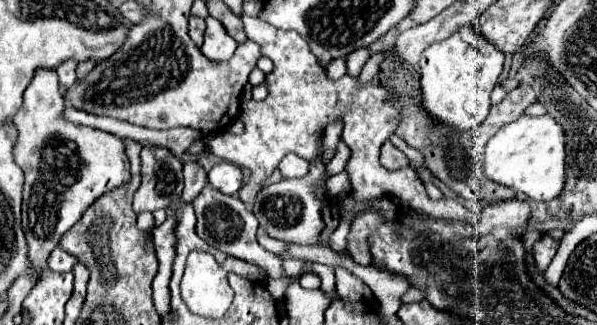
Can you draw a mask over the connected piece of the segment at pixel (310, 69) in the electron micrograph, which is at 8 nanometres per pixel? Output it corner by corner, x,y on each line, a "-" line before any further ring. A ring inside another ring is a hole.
242,16
242,22
246,28
246,36
254,40
256,44
260,44
262,56
274,62
274,72
266,76
268,98
262,102
246,100
242,104
242,110
240,110
240,120
244,122
242,134
220,132
212,136
212,140
208,142
208,148
222,160
234,162
238,166
248,166
250,180
238,192
242,202
246,202
248,206
254,204
254,196
258,196
258,190
262,190
264,180
278,168
280,160
288,152
294,152
306,160
312,160
318,154
318,140
316,140
318,130
330,124
332,120
342,118
344,122
342,140
352,150
352,158
346,164
346,172
352,182
352,198
358,204
366,202
372,196
392,194
408,202
412,210
422,210
436,218
471,221
472,212
466,210
462,204
458,204
454,198
442,197
442,200
436,200
436,202
430,200
414,170
390,172
380,166
378,148
382,146
386,138
394,134
394,128
398,122
398,108
400,108
394,100
388,100
386,88
382,88
376,80
372,80
366,86
358,86
356,78
350,78
350,76
330,80
326,76
326,70
316,62
306,40
298,36
296,32
278,30
270,26
268,22
254,16
-
360,88
368,88
372,94
364,94
364,92
360,94
358,92

